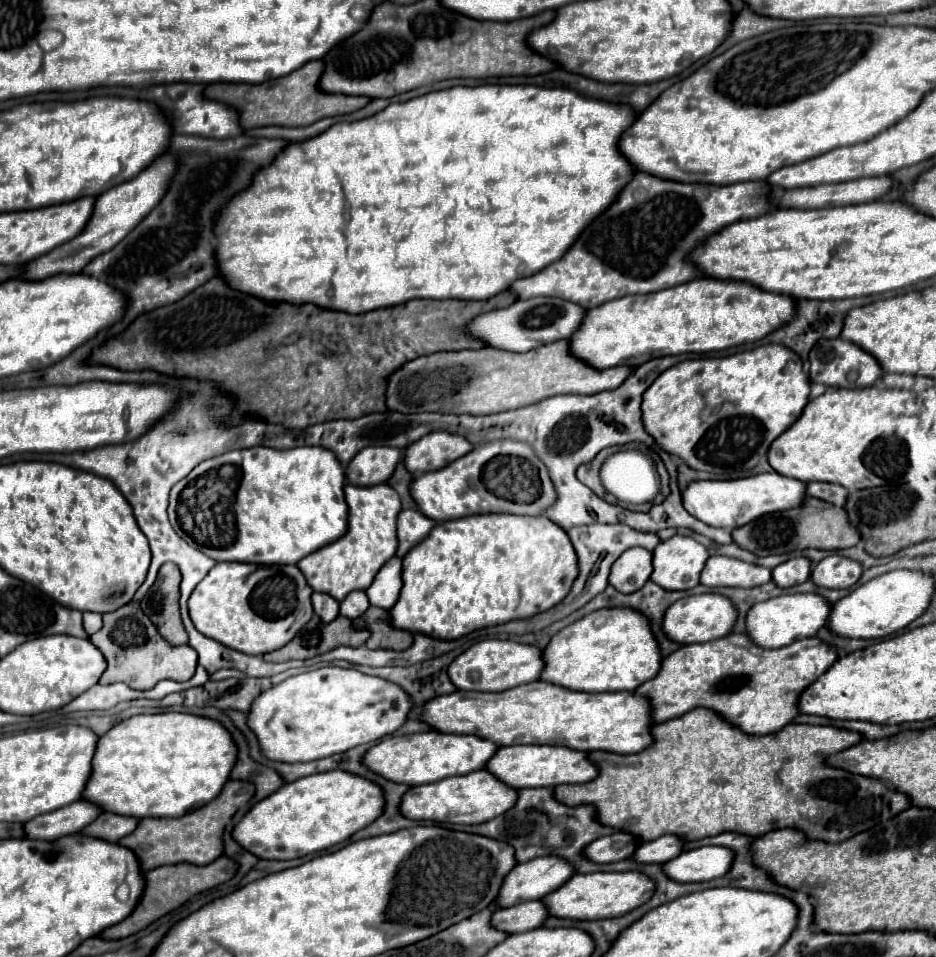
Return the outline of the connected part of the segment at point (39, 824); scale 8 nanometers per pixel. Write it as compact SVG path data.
M79 799L75 803L69 803L61 809L57 809L57 811L51 811L51 813L31 819L29 823L25 823L25 831L27 831L27 837L53 841L55 837L83 831L101 813L103 811L99 805L95 805L87 799Z

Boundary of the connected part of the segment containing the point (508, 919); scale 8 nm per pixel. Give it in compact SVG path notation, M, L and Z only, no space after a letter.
M527 901L493 913L493 921L497 929L503 929L505 933L523 933L537 929L545 923L547 917L549 917L549 909L543 901Z

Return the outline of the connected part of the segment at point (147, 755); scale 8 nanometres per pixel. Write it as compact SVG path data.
M155 713L135 715L113 729L109 729L97 743L93 757L93 773L83 797L99 801L103 811L131 815L131 817L179 817L205 803L213 801L229 781L233 765L237 763L237 745L231 733L215 719L189 715L189 713Z

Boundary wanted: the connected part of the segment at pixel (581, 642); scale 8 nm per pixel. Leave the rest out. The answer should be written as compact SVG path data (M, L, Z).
M605 607L567 625L551 639L551 643L547 645L547 671L543 671L543 681L573 691L635 691L639 685L643 685L643 681L659 673L661 661L663 655L645 613L627 607Z

